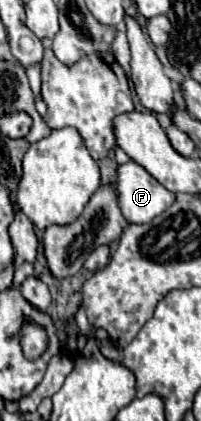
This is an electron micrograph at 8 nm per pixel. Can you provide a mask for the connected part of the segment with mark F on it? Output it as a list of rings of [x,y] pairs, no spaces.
[[[128,162],[118,168],[118,202],[124,218],[132,224],[146,224],[174,204],[174,194],[152,178],[140,164]]]

